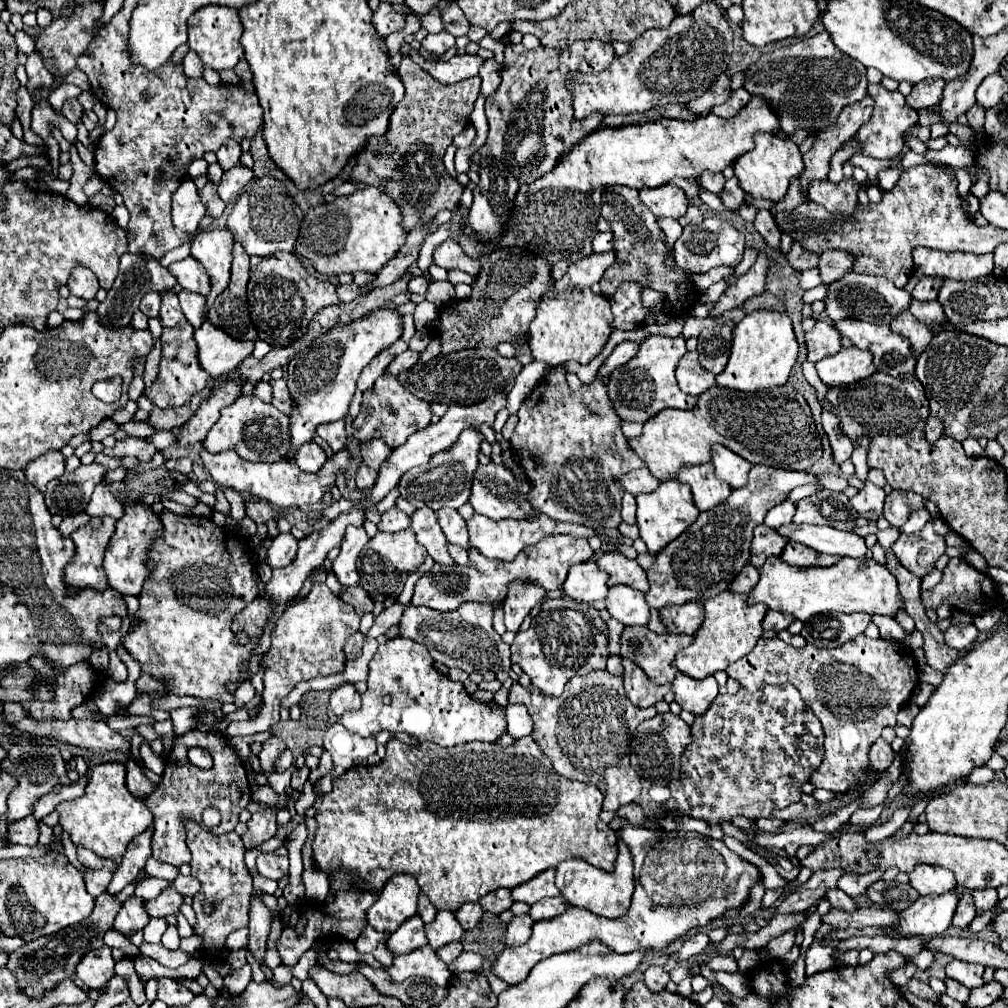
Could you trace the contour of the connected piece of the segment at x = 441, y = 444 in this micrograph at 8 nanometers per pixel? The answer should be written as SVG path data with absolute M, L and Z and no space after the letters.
M491 394L491 396L487 396L487 398L485 398L483 402L479 402L479 404L471 404L471 406L449 406L449 410L445 412L445 416L443 416L437 424L429 424L429 428L423 428L423 430L415 432L413 436L407 438L405 444L401 444L401 448L395 448L395 450L393 450L393 456L389 456L389 468L381 468L375 488L365 490L365 494L371 498L373 504L381 502L381 500L389 494L389 490L399 482L399 478L401 478L409 468L413 468L413 466L425 466L425 464L431 460L433 454L443 452L445 448L451 448L451 446L455 444L457 436L459 436L465 428L471 428L471 426L479 428L479 426L483 426L483 424L493 426L495 414L497 414L501 408L505 408L505 404L507 404L507 394Z

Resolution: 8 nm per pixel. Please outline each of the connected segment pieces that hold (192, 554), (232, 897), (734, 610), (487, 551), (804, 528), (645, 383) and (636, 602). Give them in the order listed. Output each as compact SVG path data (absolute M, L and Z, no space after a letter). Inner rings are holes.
M163 510L161 522L165 526L163 538L149 552L149 568L151 576L145 582L139 594L139 612L141 626L129 632L121 644L139 660L141 668L149 672L153 678L167 676L171 680L173 694L187 694L201 698L205 702L235 702L235 692L229 692L229 682L247 682L249 680L249 660L257 642L239 644L235 634L231 632L231 622L235 614L239 614L247 604L251 604L257 596L255 568L249 560L247 544L237 544L235 530L227 526L217 526L209 518L197 516L177 516L169 510Z
M187 822L187 846L193 854L191 858L191 874L201 882L201 890L199 894L193 896L193 910L197 912L197 924L195 924L195 932L199 936L203 936L203 950L201 956L217 962L217 960L225 960L225 938L229 932L247 926L249 922L249 902L251 902L251 876L249 870L243 862L245 856L245 846L241 836L237 836L235 832L229 834L221 834L215 836L211 832L205 832L199 824ZM205 904L213 904L213 912L205 914L203 906Z
M731 590L721 592L721 596L715 596L713 600L705 600L703 606L707 616L697 630L693 644L683 648L673 662L679 672L697 680L711 676L717 670L725 670L731 662L751 652L763 634L763 618L767 614L765 604L749 604L749 594L737 594Z
M473 514L473 518L467 522L467 528L469 528L469 538L471 538L473 548L477 548L487 558L497 558L497 560L507 560L507 562L513 560L513 556L517 556L521 552L521 548L537 544L545 536L569 534L569 536L575 536L575 538L589 538L589 536L595 534L587 526L571 524L571 522L555 522L545 514L539 516L537 520L497 520L497 522L489 520L487 516Z
M791 522L791 524L779 526L777 532L781 532L783 536L787 536L793 542L801 542L823 554L861 558L867 552L861 536L857 536L853 532L829 528L829 526L807 526L807 524Z
M649 336L641 342L641 348L635 358L631 358L627 364L617 368L607 382L607 394L613 404L613 410L617 416L625 422L639 422L645 424L653 416L657 416L665 408L679 408L689 410L695 406L695 396L685 396L675 380L675 368L679 360L685 356L685 338L669 338L669 336Z
M613 586L605 598L607 610L615 620L625 626L647 626L649 622L649 604L645 594L629 588L629 586Z

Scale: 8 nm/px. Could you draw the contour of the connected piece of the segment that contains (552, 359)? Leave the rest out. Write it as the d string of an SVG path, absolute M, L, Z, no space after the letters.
M553 288L541 300L537 308L537 316L529 326L529 346L535 360L547 362L547 366L565 364L567 360L575 360L579 364L589 364L597 354L601 354L603 346L611 336L611 306L605 296L593 294L589 288L573 290L573 292L555 292Z

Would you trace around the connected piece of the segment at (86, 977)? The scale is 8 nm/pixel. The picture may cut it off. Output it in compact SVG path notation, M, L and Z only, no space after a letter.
M101 946L95 948L91 952L87 952L81 962L77 964L75 976L87 986L87 988L101 988L105 986L111 976L115 974L115 960L111 956L111 948L109 946Z

